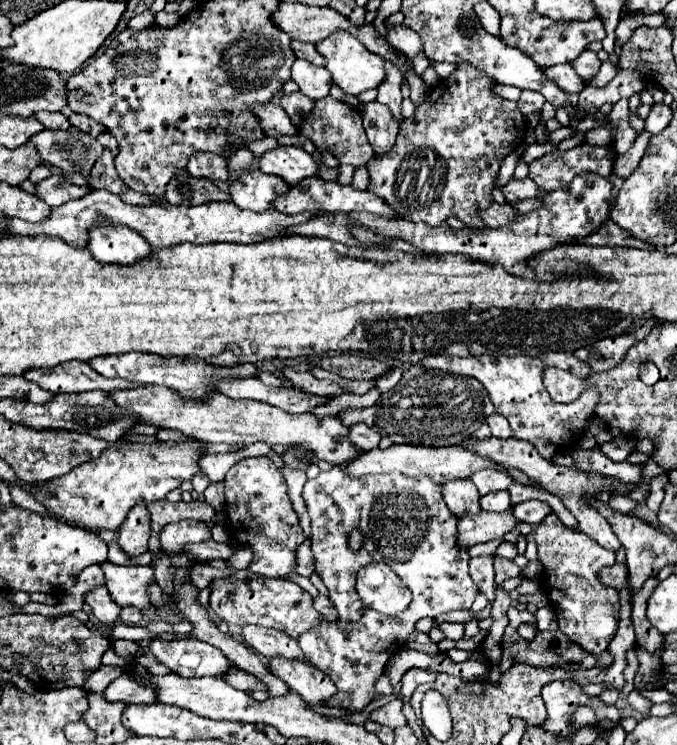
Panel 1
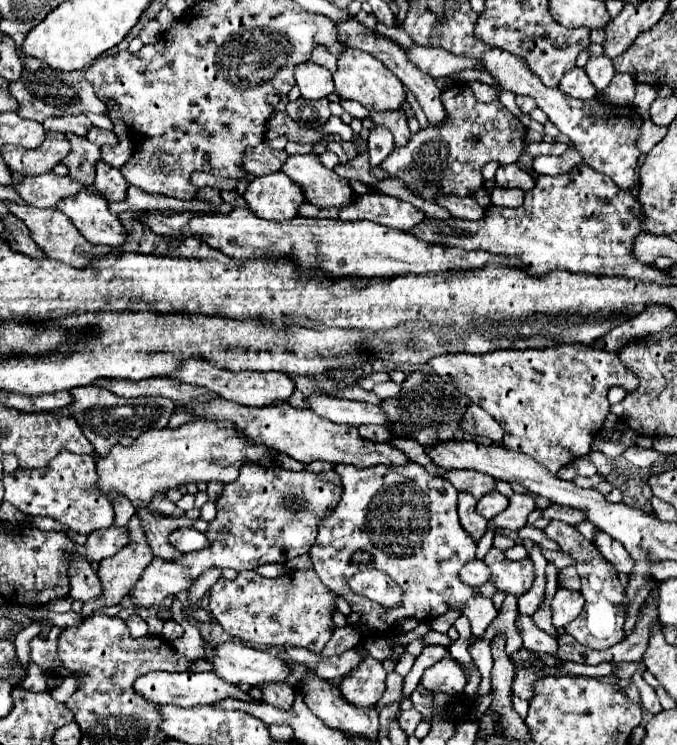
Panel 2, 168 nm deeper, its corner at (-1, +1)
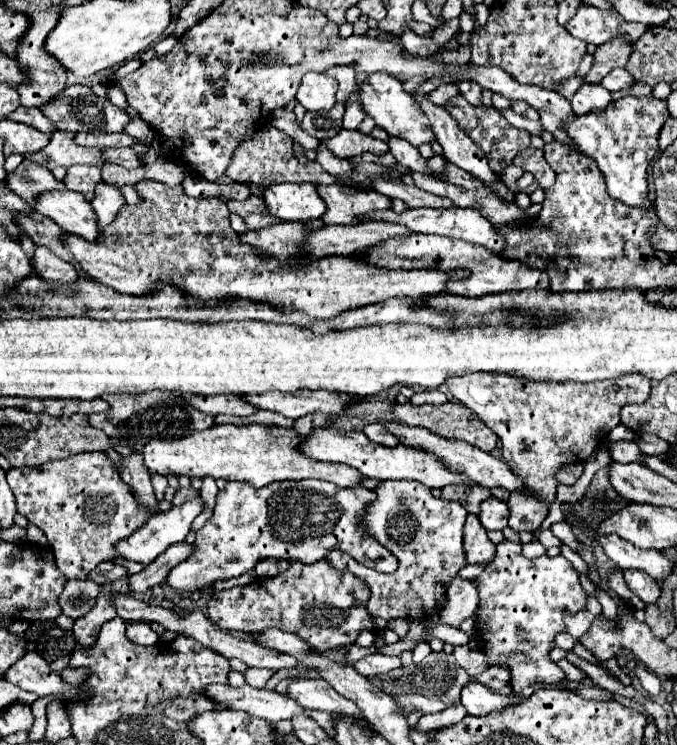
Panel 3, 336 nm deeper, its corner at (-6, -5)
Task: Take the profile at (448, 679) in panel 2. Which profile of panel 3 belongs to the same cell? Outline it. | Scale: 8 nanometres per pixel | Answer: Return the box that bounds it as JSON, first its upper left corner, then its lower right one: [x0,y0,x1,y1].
[462,684,520,716]

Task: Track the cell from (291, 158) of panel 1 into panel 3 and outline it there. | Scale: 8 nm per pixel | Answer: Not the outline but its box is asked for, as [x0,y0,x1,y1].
[318,184,392,226]

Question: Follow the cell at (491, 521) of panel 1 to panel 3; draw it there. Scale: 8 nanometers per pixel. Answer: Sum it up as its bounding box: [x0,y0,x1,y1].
[448,374,650,532]

